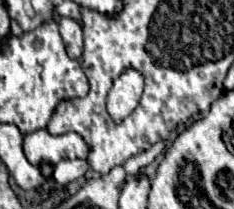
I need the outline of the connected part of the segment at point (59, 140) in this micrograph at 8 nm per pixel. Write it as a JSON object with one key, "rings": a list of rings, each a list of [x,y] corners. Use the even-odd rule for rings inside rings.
{"rings":[[[37,130],[29,136],[25,136],[23,150],[25,150],[27,160],[35,166],[39,162],[57,164],[63,158],[85,160],[89,154],[89,146],[79,134],[67,132],[61,136],[51,136],[47,130]]]}

